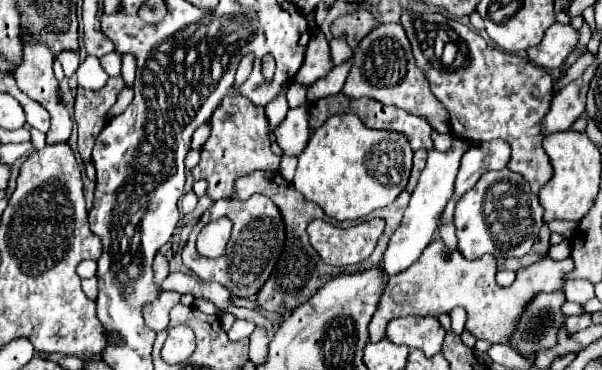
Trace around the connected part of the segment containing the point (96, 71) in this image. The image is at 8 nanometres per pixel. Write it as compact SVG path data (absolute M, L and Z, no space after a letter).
M90 55L80 63L76 75L78 75L78 85L84 89L100 89L108 79L100 61L96 57L90 57Z

